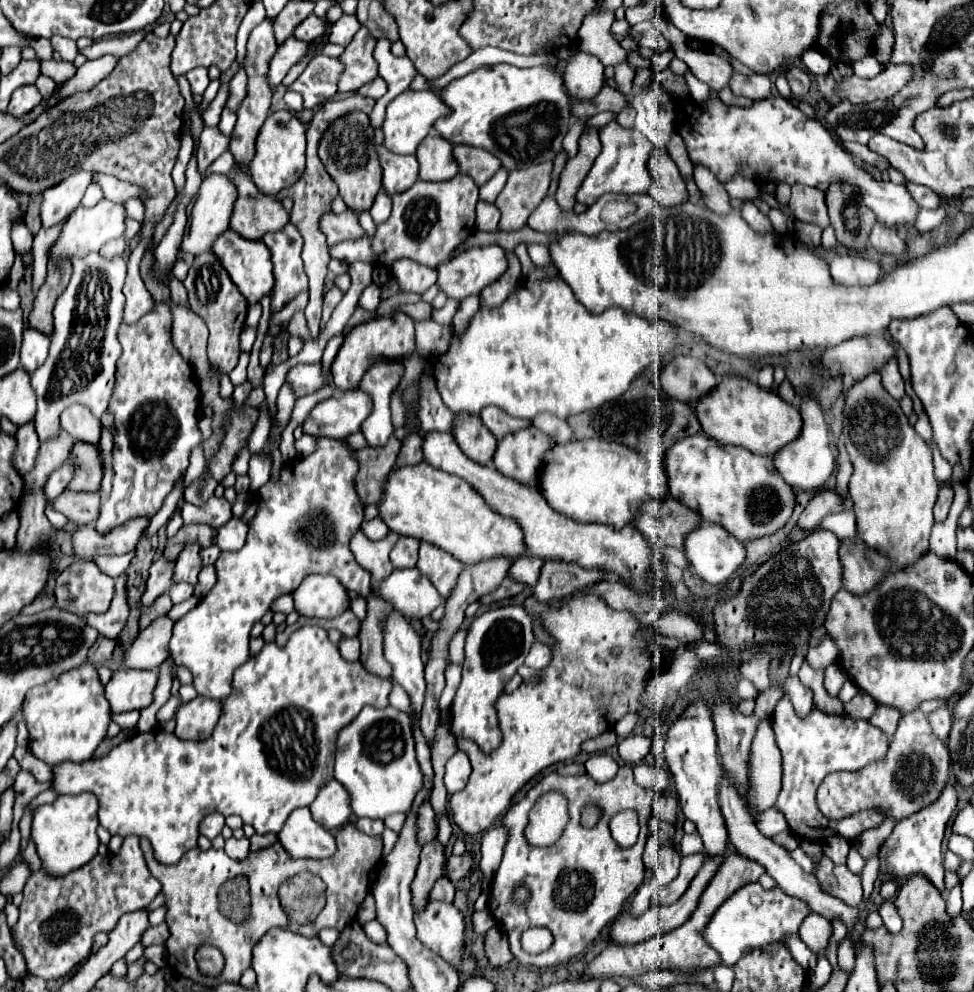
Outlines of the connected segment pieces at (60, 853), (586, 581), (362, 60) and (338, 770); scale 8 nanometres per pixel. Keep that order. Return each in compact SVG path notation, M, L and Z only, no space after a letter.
M92 792L82 794L62 794L52 804L44 804L34 812L32 818L32 840L36 842L38 856L44 862L44 870L54 876L64 876L84 864L88 864L96 854L100 840L96 836L98 828L98 798Z
M546 560L544 566L540 568L540 576L534 586L534 598L542 604L560 602L574 590L590 586L602 578L604 578L602 572L580 568L574 562Z
M360 26L354 40L346 46L340 60L344 62L344 72L340 76L340 92L354 92L356 88L372 82L378 76L378 64L372 56L376 40L368 34L366 26Z
M366 706L358 718L338 734L334 778L348 788L356 816L384 820L390 814L410 810L416 794L424 786L424 774L416 760L408 714L392 706L384 710Z

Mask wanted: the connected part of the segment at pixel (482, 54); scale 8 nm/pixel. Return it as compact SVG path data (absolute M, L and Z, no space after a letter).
M487 46L483 49L474 51L464 61L452 66L452 68L450 68L444 75L439 77L438 80L431 80L428 81L428 83L432 88L443 88L452 80L460 78L479 67L492 66L499 63L512 64L520 68L529 68L542 64L556 66L556 64L558 64L558 59L553 53L524 56L496 47Z

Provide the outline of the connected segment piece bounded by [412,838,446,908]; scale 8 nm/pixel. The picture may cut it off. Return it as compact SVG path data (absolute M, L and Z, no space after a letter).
M438 838L422 848L420 864L418 864L418 870L416 870L416 878L412 882L414 908L416 906L424 906L424 902L428 900L428 894L432 890L432 884L444 874L444 862L446 862L444 850L446 848L440 844Z

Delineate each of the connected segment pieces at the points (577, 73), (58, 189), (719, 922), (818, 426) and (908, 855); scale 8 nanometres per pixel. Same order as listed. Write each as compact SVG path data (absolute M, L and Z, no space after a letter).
M576 52L564 68L564 84L572 98L580 98L580 102L590 100L604 86L602 62L592 54Z
M78 172L42 192L40 204L42 228L50 228L64 222L72 214L72 210L80 206L84 190L90 184L90 178L92 178L90 172Z
M758 882L742 886L728 900L724 900L710 922L702 930L702 938L720 954L722 964L734 966L744 954L754 948L766 946L770 942L778 942L788 932L798 932L798 926L808 916L810 908L804 900L792 898L782 890L764 890Z
M814 396L802 398L800 414L804 420L802 432L796 438L796 442L790 442L788 446L784 446L784 450L780 450L774 456L774 466L792 488L796 488L796 490L818 490L828 482L828 478L834 472L834 454L832 454L830 444L828 444L828 426L824 422L824 414L820 410L820 404Z
M946 784L940 798L936 802L932 802L932 806L922 808L920 812L898 820L894 832L890 838L894 838L894 846L890 846L890 850L884 854L884 858L888 860L888 868L890 868L890 876L894 878L902 878L902 876L914 876L914 874L924 874L930 878L930 882L944 892L944 866L942 866L942 840L944 840L944 830L946 824L950 820L950 816L954 814L958 804L958 796L954 786Z

